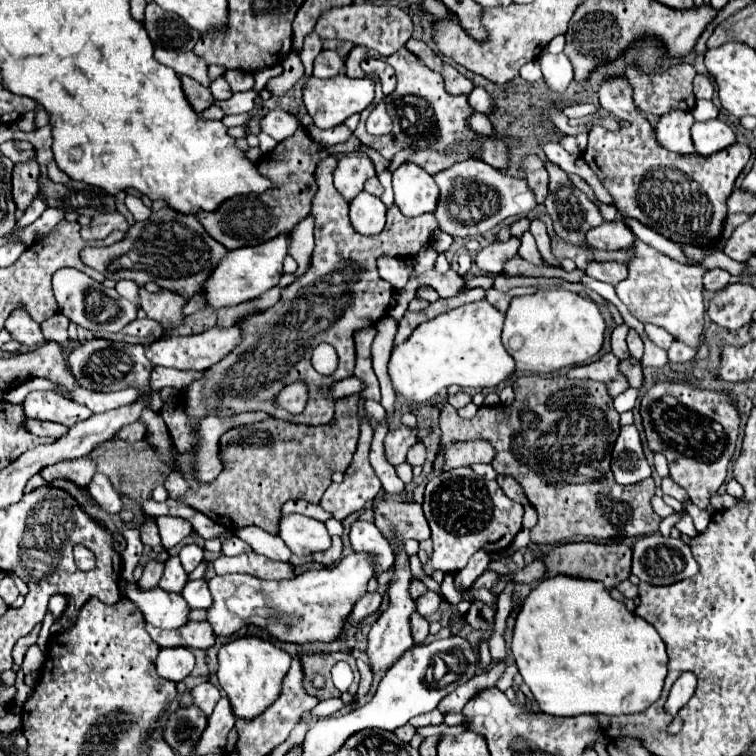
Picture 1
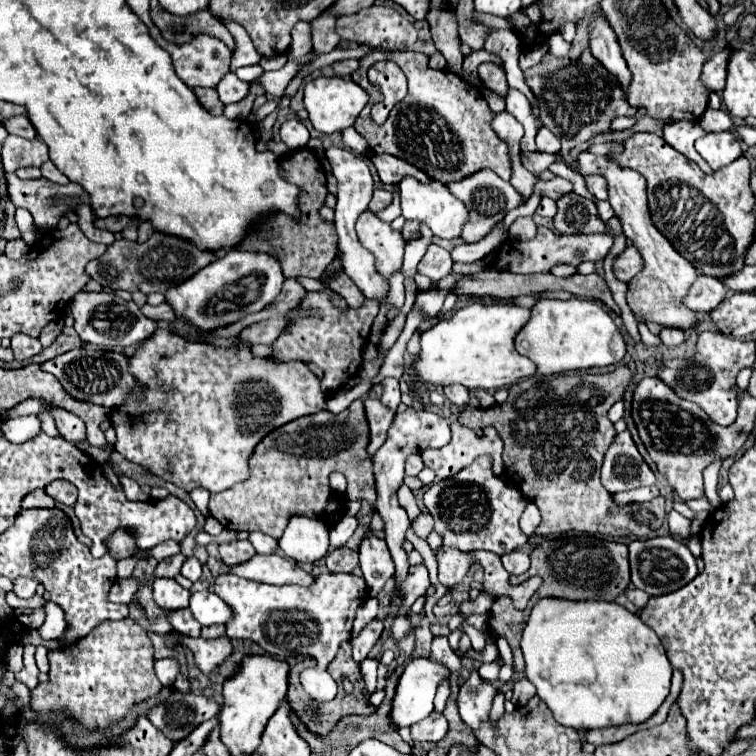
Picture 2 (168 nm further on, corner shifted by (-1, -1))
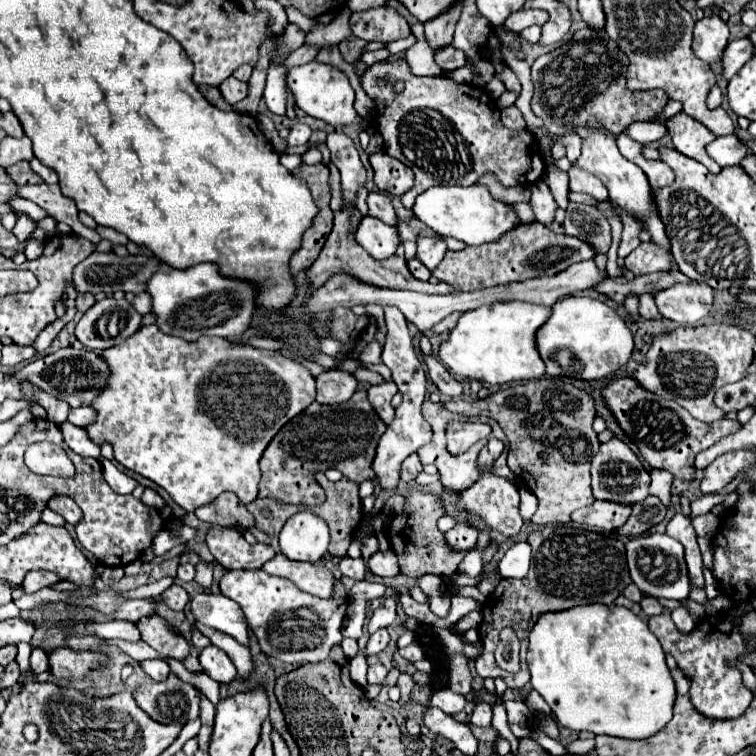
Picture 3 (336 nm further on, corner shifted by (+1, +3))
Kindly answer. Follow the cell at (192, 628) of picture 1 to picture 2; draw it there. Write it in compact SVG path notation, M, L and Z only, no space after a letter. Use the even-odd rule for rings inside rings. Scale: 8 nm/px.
M174 633L176 639L182 639L186 643L186 647L194 653L194 663L196 667L210 675L212 671L216 671L230 655L232 655L232 643L228 637L222 637L222 639L214 639L214 641L208 641L208 639L186 639L184 635L178 635Z

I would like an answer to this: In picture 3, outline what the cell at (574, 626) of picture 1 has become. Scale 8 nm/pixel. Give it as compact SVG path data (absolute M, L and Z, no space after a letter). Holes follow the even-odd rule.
M592 603L560 613L548 611L540 615L530 631L526 663L532 673L532 687L542 695L556 721L566 729L624 739L646 739L672 719L676 687L666 665L662 645L648 625L626 607Z

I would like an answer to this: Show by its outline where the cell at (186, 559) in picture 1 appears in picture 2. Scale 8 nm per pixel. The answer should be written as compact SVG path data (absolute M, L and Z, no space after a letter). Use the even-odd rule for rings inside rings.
M190 557L190 559L182 565L182 575L184 575L186 579L190 579L192 583L194 583L194 581L198 581L198 579L200 579L200 575L202 575L202 565L198 563L198 559Z

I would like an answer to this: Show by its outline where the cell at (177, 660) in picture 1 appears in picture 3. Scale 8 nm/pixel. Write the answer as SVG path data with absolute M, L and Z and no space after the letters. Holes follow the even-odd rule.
M150 659L150 661L142 661L142 669L146 671L148 677L152 677L154 681L160 679L168 679L170 675L170 667L164 659Z

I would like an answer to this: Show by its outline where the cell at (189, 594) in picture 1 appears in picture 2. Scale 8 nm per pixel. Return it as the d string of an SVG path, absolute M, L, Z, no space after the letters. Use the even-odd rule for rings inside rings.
M198 591L190 597L190 611L194 619L204 625L226 625L232 619L232 609L212 591Z

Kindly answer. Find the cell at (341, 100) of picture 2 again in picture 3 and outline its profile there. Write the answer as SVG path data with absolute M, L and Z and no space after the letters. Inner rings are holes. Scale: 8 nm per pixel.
M310 61L302 67L294 67L288 73L288 85L296 97L296 105L304 113L308 113L320 121L326 121L332 127L362 123L362 117L354 109L354 89L352 89L348 77L342 71L338 71L336 67L330 67L330 65L324 65L318 61Z

